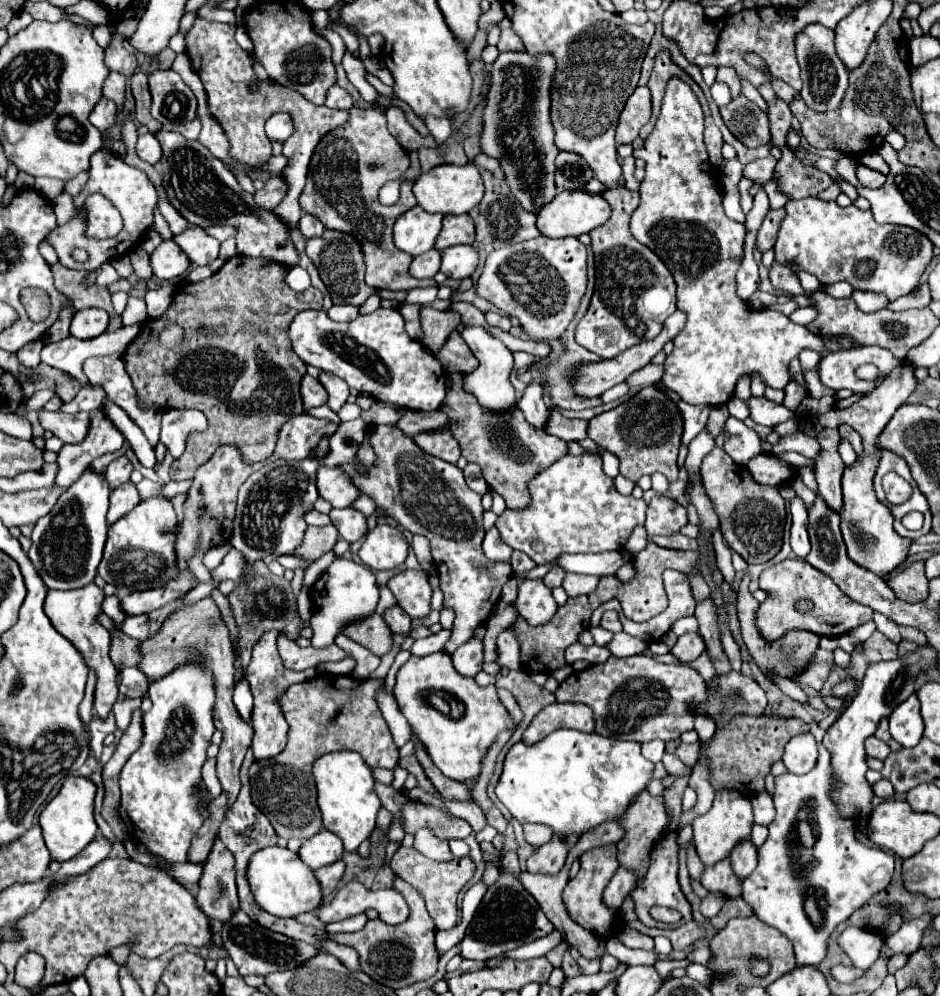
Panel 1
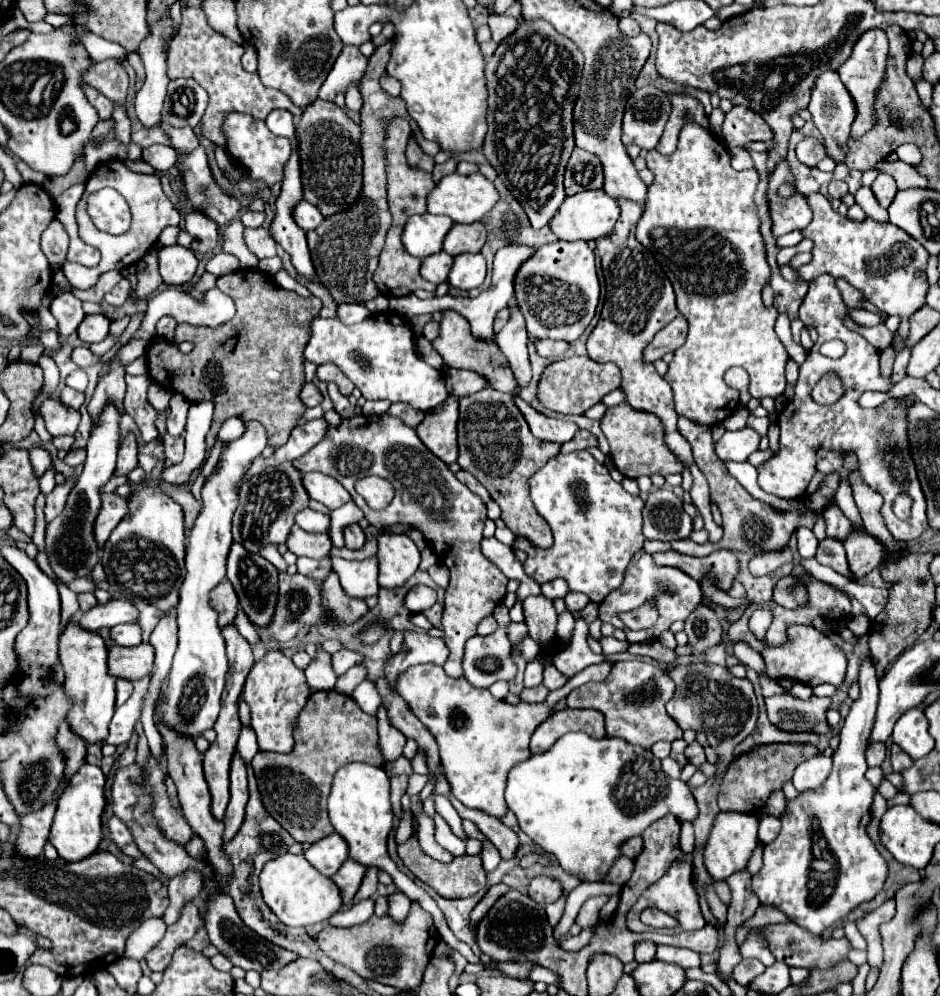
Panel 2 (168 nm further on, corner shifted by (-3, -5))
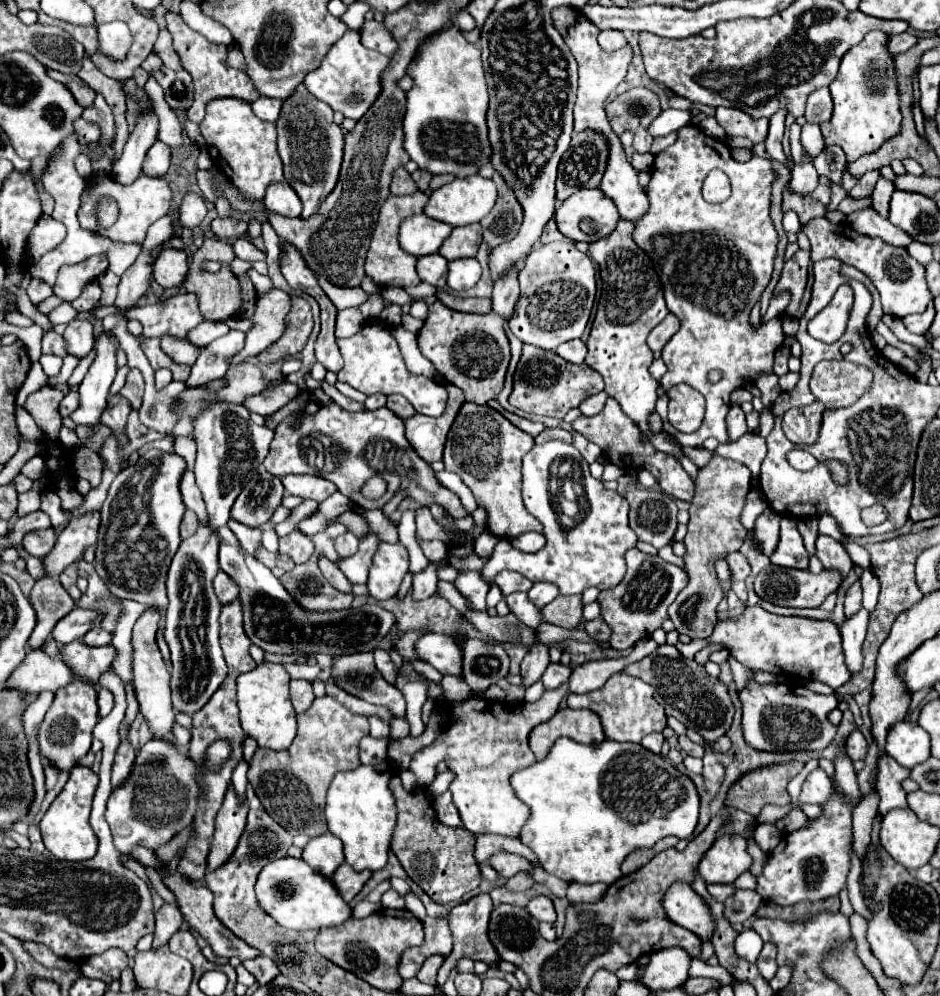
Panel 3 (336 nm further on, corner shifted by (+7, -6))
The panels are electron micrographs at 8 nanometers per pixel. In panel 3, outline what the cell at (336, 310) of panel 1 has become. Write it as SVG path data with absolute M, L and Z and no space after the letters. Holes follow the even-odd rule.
M358 308L342 310L342 312L338 312L338 320L336 320L336 336L338 338L350 338L350 336L358 334L364 324L366 322L364 322Z

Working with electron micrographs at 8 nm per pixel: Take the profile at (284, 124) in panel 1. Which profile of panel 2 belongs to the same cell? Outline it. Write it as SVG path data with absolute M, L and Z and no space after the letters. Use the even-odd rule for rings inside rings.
M272 111L268 117L266 117L266 127L274 133L274 135L280 135L280 137L288 137L288 139L294 139L296 135L296 129L294 129L294 117L288 113L288 111Z

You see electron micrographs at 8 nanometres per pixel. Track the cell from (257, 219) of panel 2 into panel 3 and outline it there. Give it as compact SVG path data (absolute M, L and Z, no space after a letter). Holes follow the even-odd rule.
M216 218L216 220L212 220L210 228L212 228L212 232L214 232L216 238L240 238L248 230L246 222L238 220L238 218L228 218L228 220Z

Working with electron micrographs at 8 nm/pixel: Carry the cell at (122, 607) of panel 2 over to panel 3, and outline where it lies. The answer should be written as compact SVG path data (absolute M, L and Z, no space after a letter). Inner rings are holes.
M74 608L70 614L60 618L52 630L52 640L58 644L68 644L74 640L80 640L90 626L96 626L100 622L100 614L94 610L80 610Z

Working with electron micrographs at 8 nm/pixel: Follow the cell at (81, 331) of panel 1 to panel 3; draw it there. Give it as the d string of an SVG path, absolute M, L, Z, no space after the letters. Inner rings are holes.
M72 320L64 332L64 342L66 342L66 352L84 358L92 348L94 348L94 334L92 334L92 324L88 320Z

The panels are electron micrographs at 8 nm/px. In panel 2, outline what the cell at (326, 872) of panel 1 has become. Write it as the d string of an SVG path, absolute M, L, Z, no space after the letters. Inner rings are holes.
M346 859L344 865L332 875L332 881L338 885L344 903L350 903L350 901L352 901L354 893L356 893L358 887L360 887L360 881L362 881L362 877L364 877L364 871L366 871L364 865L356 863L356 861L352 861L352 859Z

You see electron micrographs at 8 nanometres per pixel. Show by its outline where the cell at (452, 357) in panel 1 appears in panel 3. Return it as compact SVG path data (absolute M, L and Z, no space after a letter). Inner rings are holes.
M436 300L428 306L428 318L418 332L418 348L450 384L464 390L468 402L486 404L496 398L504 386L510 346L502 328L502 318L494 312L464 314Z

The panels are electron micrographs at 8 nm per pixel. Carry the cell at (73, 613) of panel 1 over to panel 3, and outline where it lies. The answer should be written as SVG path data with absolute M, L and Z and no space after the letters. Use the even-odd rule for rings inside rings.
M72 682L66 688L60 688L54 696L54 704L46 712L40 728L38 728L38 748L40 754L60 772L70 772L82 756L90 750L92 744L92 728L98 722L96 710L96 688L86 682Z

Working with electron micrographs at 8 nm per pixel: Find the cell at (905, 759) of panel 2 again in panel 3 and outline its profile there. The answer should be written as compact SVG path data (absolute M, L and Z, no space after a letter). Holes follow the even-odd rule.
M890 756L878 760L878 770L880 770L880 778L876 782L876 792L880 796L880 814L884 816L896 808L908 808L902 782L910 778L910 770L900 766Z

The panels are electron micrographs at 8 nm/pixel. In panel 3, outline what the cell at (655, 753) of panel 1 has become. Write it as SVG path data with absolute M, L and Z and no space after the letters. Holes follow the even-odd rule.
M654 732L654 734L648 734L648 736L644 736L644 738L642 738L642 746L644 746L644 748L648 748L648 750L652 750L654 754L658 754L658 752L660 752L662 742L664 742L664 736L662 736L660 732Z

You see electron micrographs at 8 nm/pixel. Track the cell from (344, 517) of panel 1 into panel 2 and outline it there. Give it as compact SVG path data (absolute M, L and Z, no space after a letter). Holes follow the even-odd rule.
M352 523L344 529L344 539L346 539L346 547L348 549L360 549L364 545L364 531L358 523Z

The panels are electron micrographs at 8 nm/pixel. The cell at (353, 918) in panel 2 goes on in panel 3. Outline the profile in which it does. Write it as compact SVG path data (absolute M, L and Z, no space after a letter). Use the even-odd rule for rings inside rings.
M362 900L362 902L358 902L358 904L354 906L354 918L366 918L366 916L378 912L380 908L382 908L380 904L372 904L372 902L368 902L368 900Z

